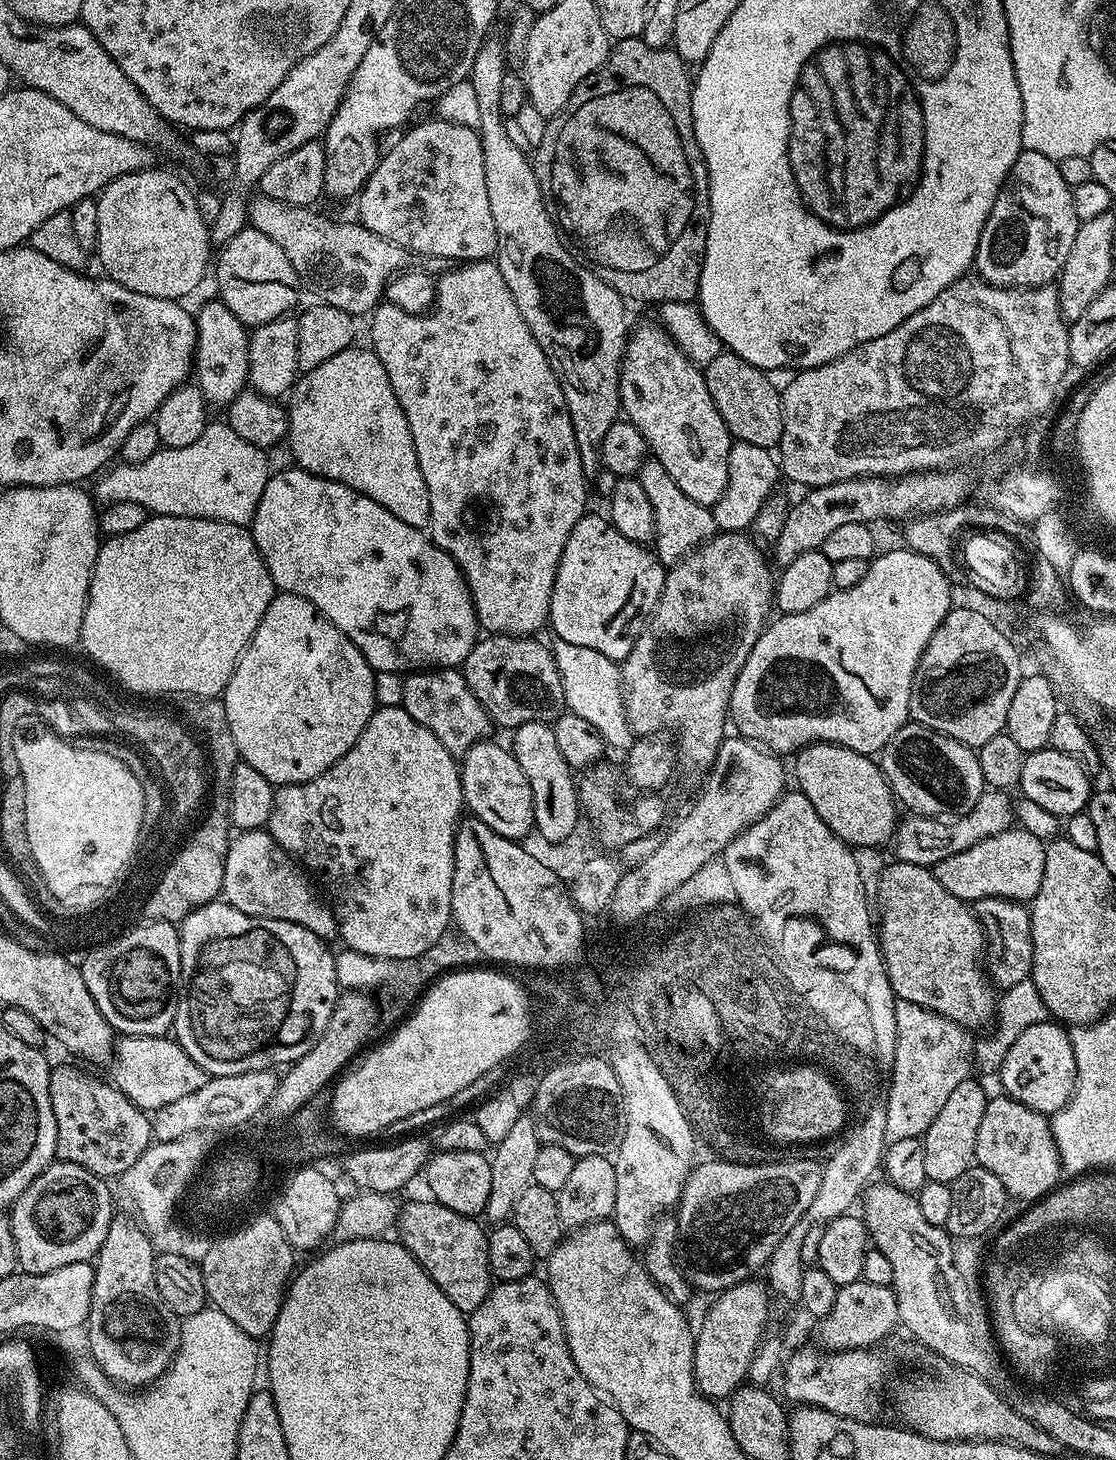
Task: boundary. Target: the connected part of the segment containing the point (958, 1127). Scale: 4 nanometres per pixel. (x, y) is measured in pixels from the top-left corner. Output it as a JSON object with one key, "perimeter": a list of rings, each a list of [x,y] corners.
{"perimeter":[[[976,1078],[966,1079],[958,1084],[950,1093],[950,1098],[943,1103],[930,1126],[922,1135],[926,1150],[926,1174],[929,1180],[951,1184],[968,1168],[973,1167],[976,1159],[976,1143],[978,1142],[978,1126],[982,1126],[982,1114],[986,1114],[989,1093],[984,1093],[982,1085]]]}

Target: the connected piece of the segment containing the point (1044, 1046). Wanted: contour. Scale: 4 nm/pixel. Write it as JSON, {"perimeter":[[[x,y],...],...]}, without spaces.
{"perimeter":[[[1045,1022],[1026,1026],[1022,1030],[1022,1034],[1018,1034],[1018,1038],[1014,1038],[1007,1045],[1004,1058],[998,1064],[998,1077],[1000,1076],[1000,1084],[1004,1087],[1001,1089],[1012,1099],[1022,1102],[1022,1106],[1045,1114],[1062,1111],[1076,1092],[1076,1063],[1074,1062],[1072,1037],[1067,1027],[1061,1026],[1059,1023],[1056,1023],[1057,1025],[1052,1023]]]}

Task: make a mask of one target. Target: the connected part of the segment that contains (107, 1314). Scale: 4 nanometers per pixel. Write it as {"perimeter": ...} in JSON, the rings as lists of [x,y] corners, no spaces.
{"perimeter":[[[113,1215],[106,1242],[94,1257],[94,1290],[86,1321],[86,1335],[90,1338],[87,1351],[113,1384],[140,1390],[172,1365],[180,1345],[182,1320],[158,1294],[154,1282],[158,1252],[152,1249],[153,1237],[128,1216]]]}

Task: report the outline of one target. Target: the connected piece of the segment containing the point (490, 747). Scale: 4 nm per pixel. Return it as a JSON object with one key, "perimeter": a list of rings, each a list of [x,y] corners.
{"perimeter":[[[495,739],[480,740],[464,753],[460,764],[460,781],[464,791],[467,811],[477,816],[490,830],[502,834],[502,838],[520,842],[536,827],[534,822],[534,794],[530,794],[530,782],[522,774],[522,766],[507,747],[495,744]]]}

